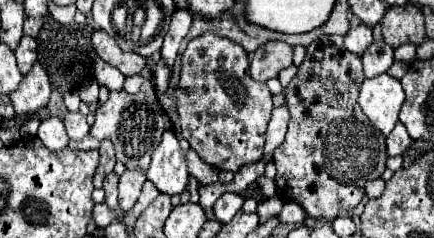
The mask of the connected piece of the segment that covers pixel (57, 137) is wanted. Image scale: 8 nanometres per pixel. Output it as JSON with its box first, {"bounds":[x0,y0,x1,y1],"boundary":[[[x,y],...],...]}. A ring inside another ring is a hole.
{"bounds":[37,118,69,152],"boundary":[[[45,118],[39,126],[37,138],[43,142],[45,148],[49,148],[51,152],[59,152],[67,146],[69,138],[67,138],[67,130],[63,126],[63,122],[59,118]]]}

